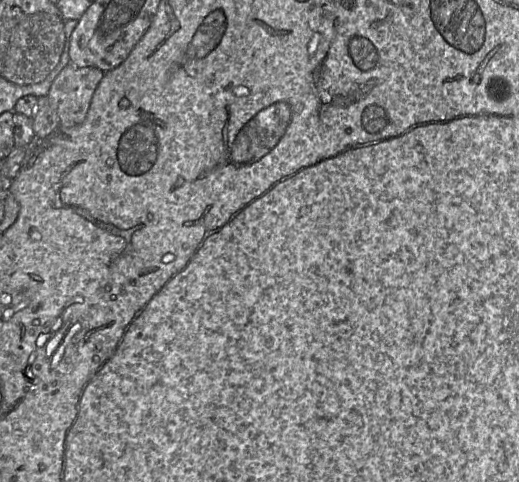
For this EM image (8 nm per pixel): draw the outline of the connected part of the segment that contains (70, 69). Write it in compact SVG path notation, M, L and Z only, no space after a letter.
M67 65L53 81L47 97L59 117L59 127L81 124L104 71L97 67Z

